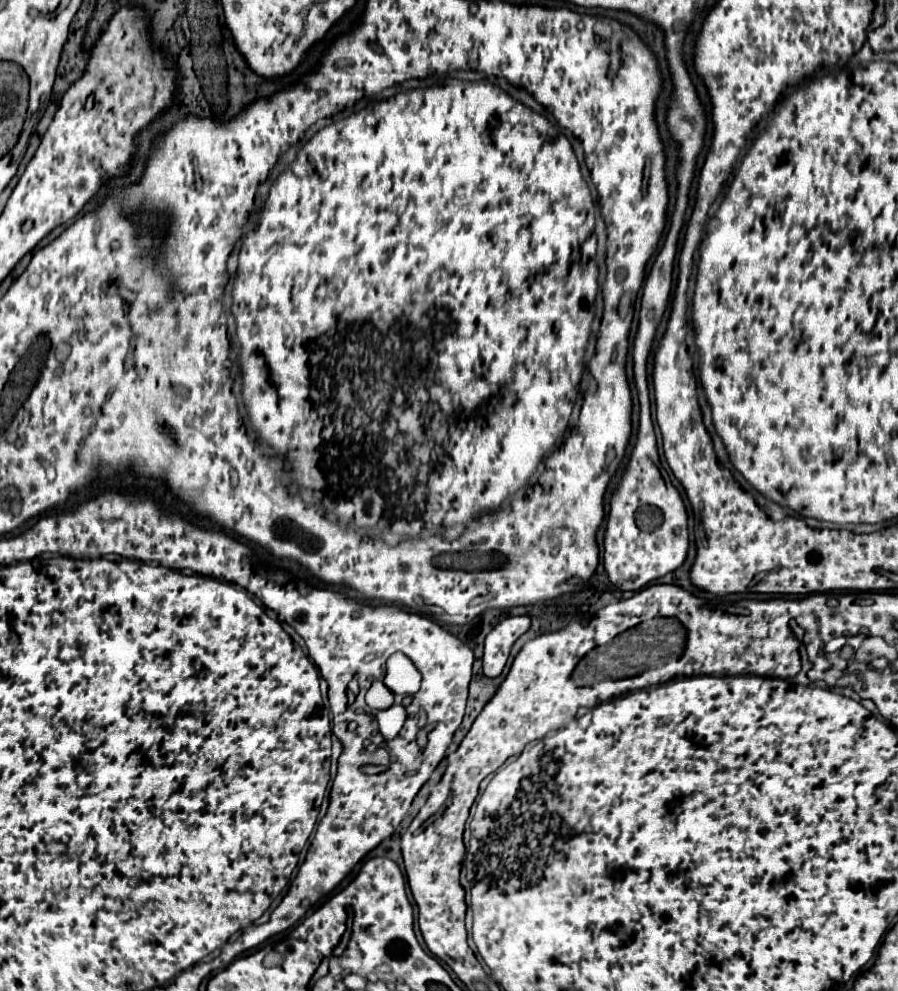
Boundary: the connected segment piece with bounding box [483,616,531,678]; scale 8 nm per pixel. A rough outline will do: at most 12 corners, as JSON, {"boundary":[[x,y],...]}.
{"boundary":[[529,616],[501,620],[485,638],[483,674],[497,678]]}

